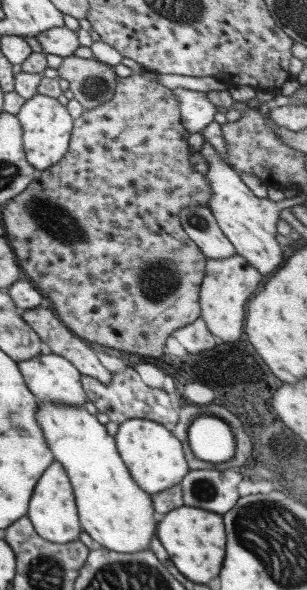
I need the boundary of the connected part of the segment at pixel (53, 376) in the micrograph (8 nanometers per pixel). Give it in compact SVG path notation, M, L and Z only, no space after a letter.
M39 354L16 363L23 382L37 401L80 407L87 401L80 373L61 355Z

